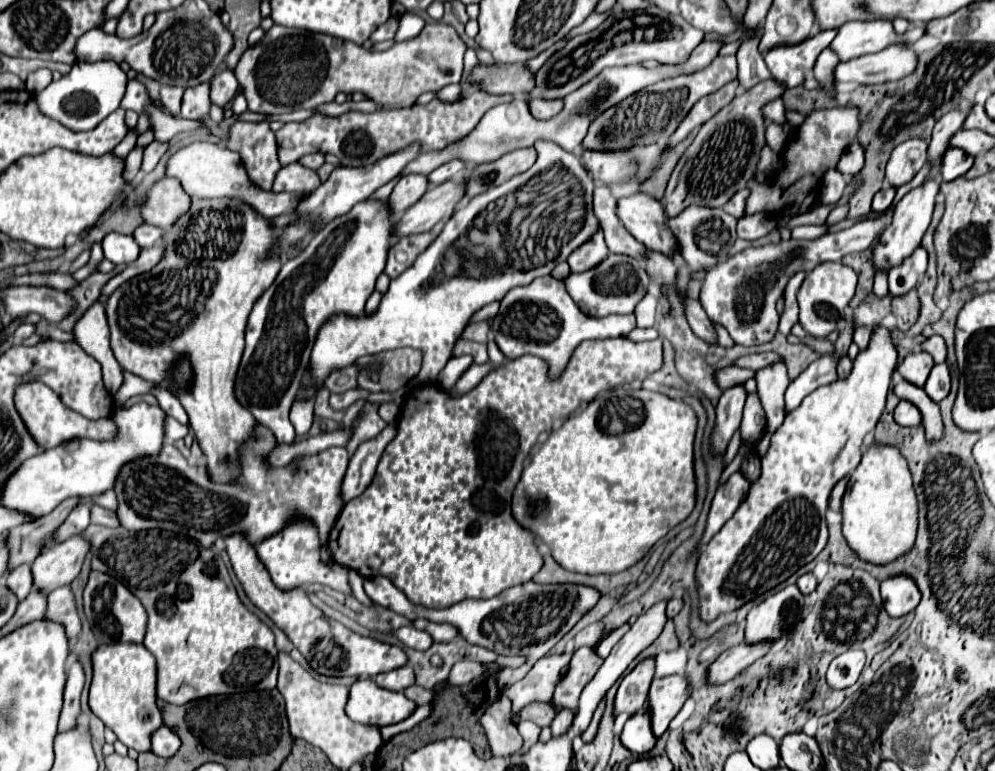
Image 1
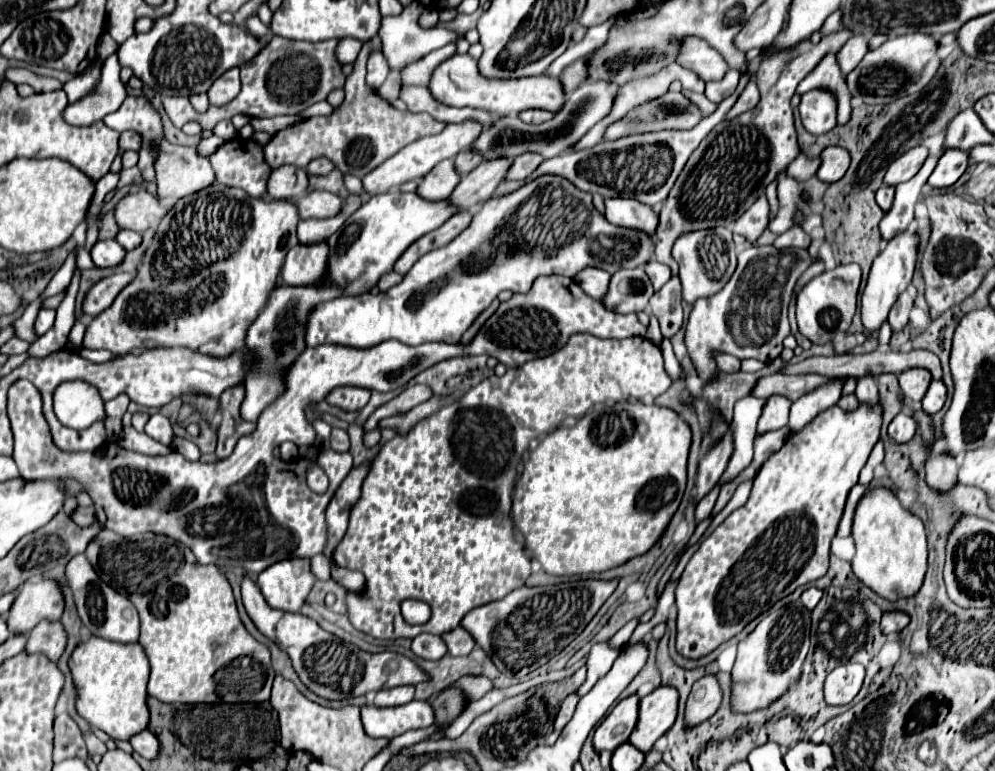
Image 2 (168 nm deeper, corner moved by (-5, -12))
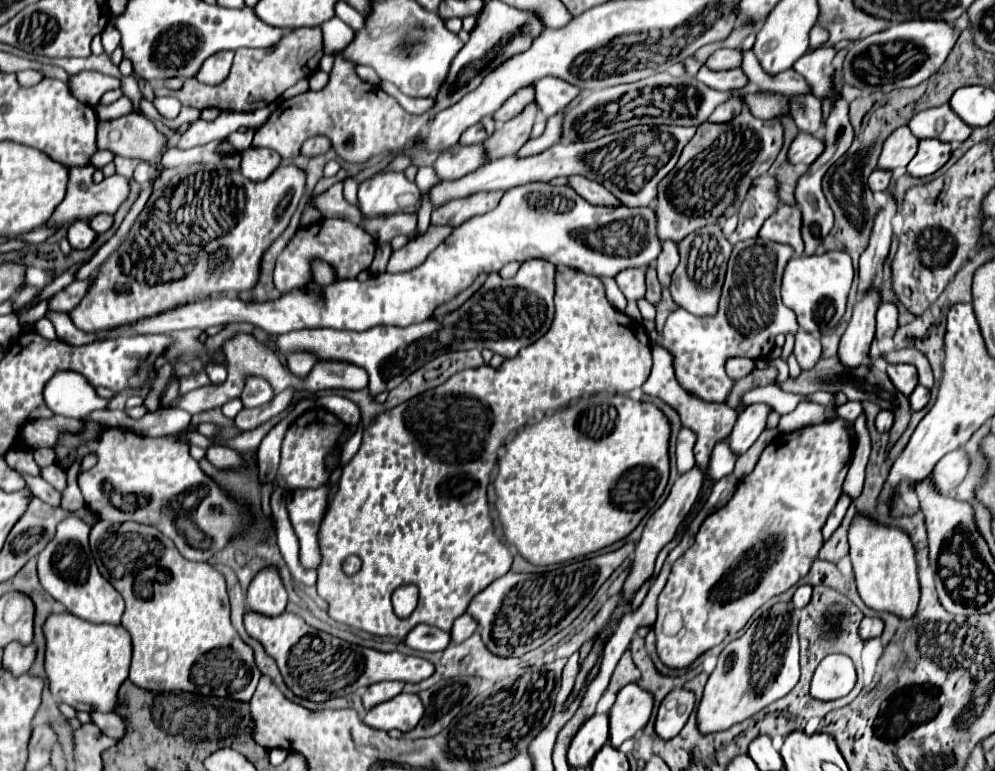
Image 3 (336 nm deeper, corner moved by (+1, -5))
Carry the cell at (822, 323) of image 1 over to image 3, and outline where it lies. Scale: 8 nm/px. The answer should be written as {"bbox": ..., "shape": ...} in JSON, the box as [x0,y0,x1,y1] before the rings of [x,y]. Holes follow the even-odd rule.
{"bbox":[781,252,853,332],"shape":[[[825,252],[791,258],[783,274],[781,286],[783,304],[795,312],[797,324],[803,330],[807,332],[833,330],[845,314],[851,282],[853,282],[853,262],[847,252]]]}

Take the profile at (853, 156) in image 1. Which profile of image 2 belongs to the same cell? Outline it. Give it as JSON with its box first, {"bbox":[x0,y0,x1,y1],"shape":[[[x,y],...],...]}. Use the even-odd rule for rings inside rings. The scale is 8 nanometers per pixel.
{"bbox":[815,145,851,183],"shape":[[[835,145],[825,147],[819,155],[819,159],[821,159],[821,165],[819,165],[815,177],[821,181],[827,181],[827,183],[841,179],[849,167],[849,161],[851,161],[849,153],[841,147],[835,147]]]}

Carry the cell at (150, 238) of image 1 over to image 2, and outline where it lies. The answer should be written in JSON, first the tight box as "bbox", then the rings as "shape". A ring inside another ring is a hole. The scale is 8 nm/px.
{"bbox":[115,229,141,249],"shape":[[[121,229],[115,237],[115,241],[123,247],[123,249],[135,249],[139,243],[141,243],[141,235],[135,233],[135,231],[127,231],[127,229]]]}

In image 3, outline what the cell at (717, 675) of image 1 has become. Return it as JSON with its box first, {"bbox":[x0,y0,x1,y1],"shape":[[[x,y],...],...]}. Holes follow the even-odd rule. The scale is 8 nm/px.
{"bbox":[655,688,695,740],"shape":[[[675,688],[661,702],[655,720],[655,732],[665,740],[677,736],[685,726],[685,722],[689,720],[693,708],[695,708],[695,694],[685,688]]]}

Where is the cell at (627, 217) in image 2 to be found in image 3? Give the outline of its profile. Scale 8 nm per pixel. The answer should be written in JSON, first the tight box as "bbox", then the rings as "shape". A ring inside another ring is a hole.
{"bbox":[569,176,621,208],"shape":[[[573,176],[573,178],[569,178],[569,186],[577,194],[581,194],[587,202],[591,202],[595,206],[611,206],[611,208],[621,206],[619,198],[615,198],[609,190],[605,190],[605,186],[593,182],[593,180],[587,180],[587,178],[581,178],[581,176]]]}

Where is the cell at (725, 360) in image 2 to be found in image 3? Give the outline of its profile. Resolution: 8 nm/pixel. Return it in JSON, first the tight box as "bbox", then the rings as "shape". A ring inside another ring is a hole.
{"bbox":[725,358,755,380],"shape":[[[729,358],[725,362],[725,370],[727,370],[727,376],[731,380],[737,380],[737,378],[747,376],[753,368],[755,368],[753,366],[753,360],[747,360],[747,358]]]}

